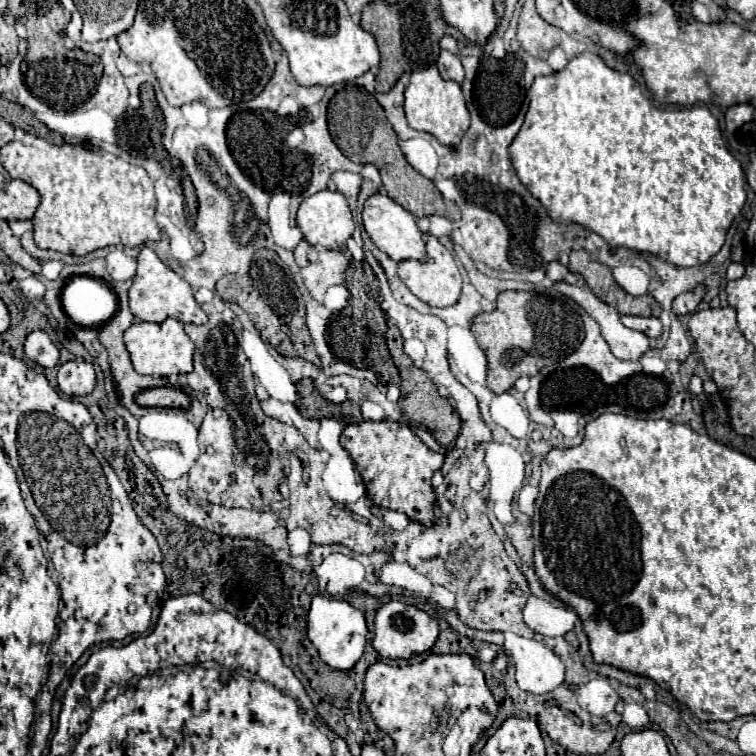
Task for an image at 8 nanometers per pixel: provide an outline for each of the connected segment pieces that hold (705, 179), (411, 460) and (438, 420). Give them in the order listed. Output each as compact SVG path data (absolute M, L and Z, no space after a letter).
M583 53L573 57L567 67L559 73L551 73L545 77L537 77L529 89L529 111L525 115L523 127L517 133L515 141L509 145L509 155L513 161L513 167L517 171L519 181L529 189L529 193L541 201L541 205L547 209L549 217L557 223L569 225L577 223L593 233L601 235L609 245L613 247L627 247L633 251L643 251L651 253L675 267L695 267L705 261L709 261L725 243L727 229L735 215L743 209L746 201L745 173L741 169L741 163L727 151L725 141L721 137L717 119L711 115L707 107L686 107L683 109L662 108L657 109L651 99L643 95L639 85L629 73L615 71L603 63L603 59L595 53Z
M387 419L347 425L341 433L341 447L355 461L373 505L401 511L411 521L431 525L435 509L431 477L441 469L443 455L431 451L407 425Z
M391 325L387 329L387 347L389 347L389 353L393 357L393 363L397 365L399 373L401 373L401 399L399 399L399 407L403 411L403 415L415 423L415 425L421 425L425 427L435 439L439 445L443 445L445 449L453 449L455 447L455 439L459 435L459 427L461 427L461 419L459 415L455 413L455 409L449 405L449 401L445 397L439 395L437 387L433 385L433 381L427 377L427 373L419 367L413 365L413 361L403 353L403 339L399 337L399 329L395 325Z

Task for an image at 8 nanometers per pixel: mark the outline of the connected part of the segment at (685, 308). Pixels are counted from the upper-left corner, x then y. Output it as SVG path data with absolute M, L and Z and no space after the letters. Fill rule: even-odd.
M697 285L695 289L677 295L675 301L673 301L673 313L675 315L693 313L697 309L697 305L703 301L703 295L705 295L705 287L703 285Z

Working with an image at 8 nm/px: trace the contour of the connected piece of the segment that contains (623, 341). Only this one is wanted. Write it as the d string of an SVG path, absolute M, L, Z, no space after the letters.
M555 283L555 289L571 297L575 303L579 303L601 325L601 333L615 357L633 361L633 359L639 359L649 349L649 339L643 337L643 333L639 331L627 329L621 323L617 309L599 301L591 293L591 289L569 285L569 283Z

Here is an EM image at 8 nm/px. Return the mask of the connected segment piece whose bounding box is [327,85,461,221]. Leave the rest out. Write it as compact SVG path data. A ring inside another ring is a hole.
M345 85L343 89L339 89L329 101L327 125L335 145L343 151L345 157L349 157L353 163L371 163L379 167L385 193L403 209L411 211L415 217L443 215L451 221L461 217L457 205L453 201L447 201L431 179L423 177L421 173L411 169L411 165L407 165L407 159L397 145L397 135L391 129L383 107L367 89L357 85Z

